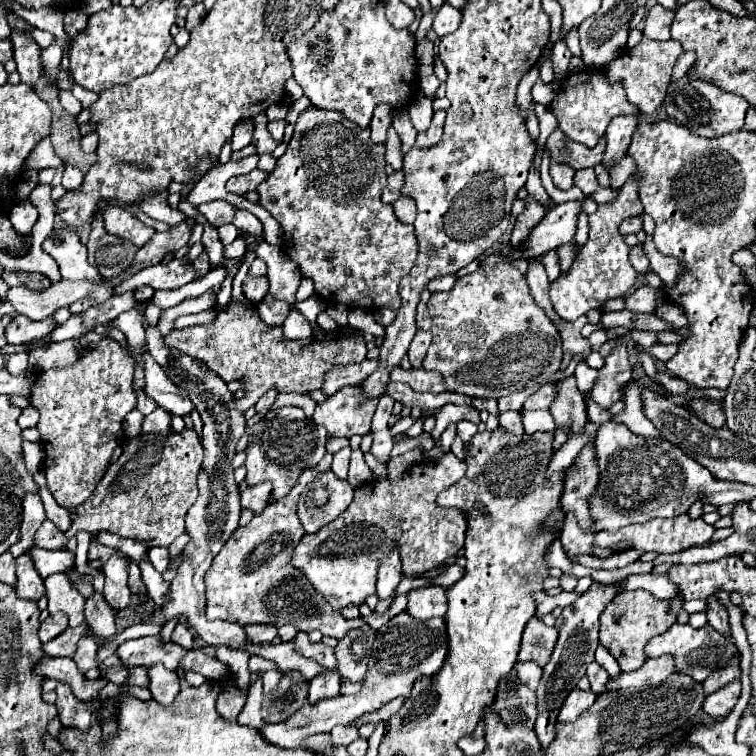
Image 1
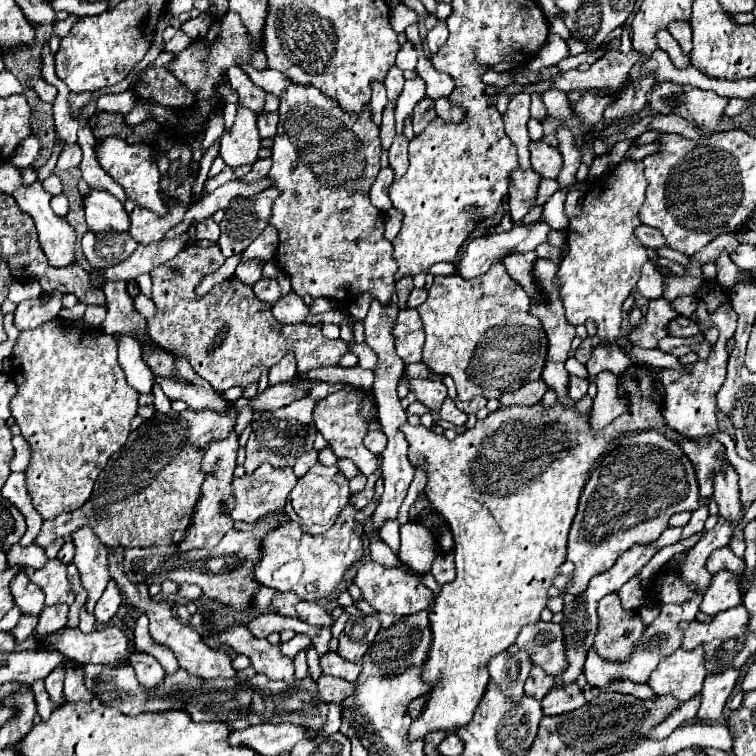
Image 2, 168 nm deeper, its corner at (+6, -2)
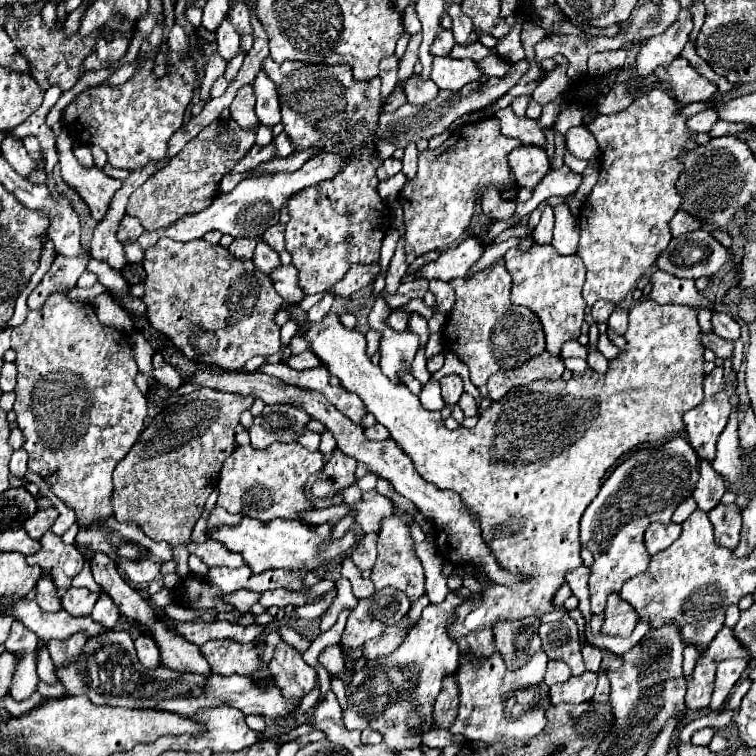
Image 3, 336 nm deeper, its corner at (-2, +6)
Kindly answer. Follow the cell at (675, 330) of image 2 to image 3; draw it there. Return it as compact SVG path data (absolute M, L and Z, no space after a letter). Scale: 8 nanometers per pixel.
M713 313L711 323L713 323L713 331L727 341L737 341L741 337L739 323L727 313Z

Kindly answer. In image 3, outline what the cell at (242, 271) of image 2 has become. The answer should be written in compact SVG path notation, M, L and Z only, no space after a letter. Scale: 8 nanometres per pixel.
M277 223L277 225L273 225L273 227L269 227L265 233L263 233L263 237L265 237L265 241L279 253L279 251L283 251L285 249L285 241L283 241L283 231L285 231L285 227L281 227L281 223Z

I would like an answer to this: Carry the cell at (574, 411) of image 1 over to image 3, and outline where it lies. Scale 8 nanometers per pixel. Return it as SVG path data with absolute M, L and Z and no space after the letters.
M533 243L529 249L509 249L505 253L505 267L513 277L511 303L531 309L545 331L547 351L559 355L561 345L569 339L581 335L581 325L585 317L585 301L581 297L585 281L585 265L579 255L559 255L553 245Z

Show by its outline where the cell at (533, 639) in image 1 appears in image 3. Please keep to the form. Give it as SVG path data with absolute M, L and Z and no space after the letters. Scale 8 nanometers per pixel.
M569 615L553 623L543 623L539 627L539 637L543 641L543 651L549 659L563 659L571 667L573 675L581 675L585 671L577 623Z

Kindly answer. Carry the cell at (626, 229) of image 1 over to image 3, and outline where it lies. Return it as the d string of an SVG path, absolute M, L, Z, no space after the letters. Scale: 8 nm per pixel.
M679 211L671 221L673 235L681 235L681 233L687 233L687 231L697 231L699 227L701 227L701 223L697 223L697 219L693 219L693 215L685 215L685 211Z

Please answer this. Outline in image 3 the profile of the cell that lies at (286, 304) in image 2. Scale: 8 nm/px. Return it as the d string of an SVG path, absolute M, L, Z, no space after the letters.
M279 265L273 275L269 275L277 293L287 303L299 303L303 299L303 291L297 285L297 269L293 265Z

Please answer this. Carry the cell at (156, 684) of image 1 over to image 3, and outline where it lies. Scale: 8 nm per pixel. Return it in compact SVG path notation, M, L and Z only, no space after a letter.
M139 635L135 639L135 649L137 649L137 657L141 661L143 667L147 669L155 669L159 665L159 649L157 645L153 643L151 637L147 635Z

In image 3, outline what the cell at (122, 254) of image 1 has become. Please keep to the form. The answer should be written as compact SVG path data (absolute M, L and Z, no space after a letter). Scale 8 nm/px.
M125 215L119 223L119 241L135 241L145 229L141 227L141 223L137 223L137 219L133 219L131 215Z

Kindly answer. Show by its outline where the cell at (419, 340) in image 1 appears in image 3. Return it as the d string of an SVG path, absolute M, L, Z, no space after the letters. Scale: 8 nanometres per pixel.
M393 311L385 323L389 323L389 327L397 331L409 331L409 313Z

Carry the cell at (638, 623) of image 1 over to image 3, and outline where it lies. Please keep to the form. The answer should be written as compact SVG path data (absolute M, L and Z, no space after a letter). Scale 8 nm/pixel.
M609 595L607 607L605 607L605 621L601 625L603 635L627 637L635 629L637 621L639 617L633 611L633 607L629 607L629 603L621 601L617 595Z

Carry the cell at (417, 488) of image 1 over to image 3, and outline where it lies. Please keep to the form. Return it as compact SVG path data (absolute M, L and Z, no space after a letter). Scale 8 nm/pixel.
M243 517L241 523L237 527L213 527L213 531L209 531L209 537L213 537L215 541L223 543L223 547L227 547L229 551L233 553L239 553L243 557L243 561L255 571L255 573L261 573L261 571L267 571L267 569L301 569L301 567L307 567L309 571L317 571L323 563L335 559L335 557L345 557L357 543L357 537L355 533L347 531L341 539L333 539L329 541L331 537L331 525L325 523L325 525L305 525L301 521L285 521L285 519L273 519L273 521L257 521L257 519L251 519L251 517Z

